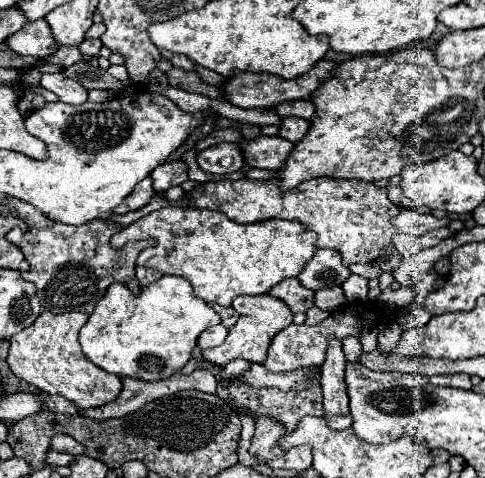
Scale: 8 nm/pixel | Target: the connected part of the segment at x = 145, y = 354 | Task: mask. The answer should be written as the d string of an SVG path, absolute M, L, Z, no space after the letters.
M161 276L137 298L123 284L113 284L81 328L79 342L83 354L105 372L155 382L181 372L191 360L199 334L219 322L219 314L193 294L189 280Z

